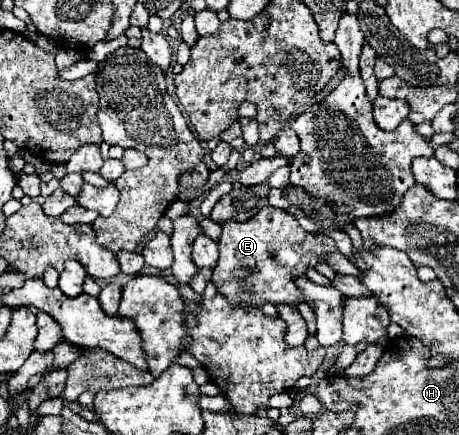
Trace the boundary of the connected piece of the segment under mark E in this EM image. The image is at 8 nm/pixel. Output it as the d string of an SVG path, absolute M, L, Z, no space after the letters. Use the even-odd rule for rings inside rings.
M270 205L250 221L224 221L220 227L220 259L212 271L212 283L216 291L228 299L228 303L244 309L258 309L264 303L296 309L300 303L308 303L294 279L306 275L306 271L316 263L328 263L328 257L336 251L332 237L304 231L294 215Z

